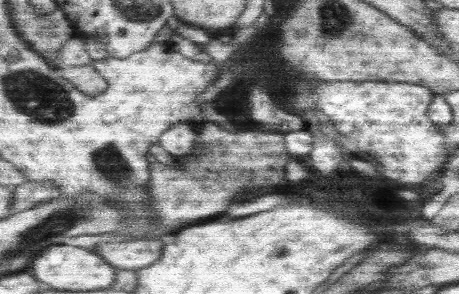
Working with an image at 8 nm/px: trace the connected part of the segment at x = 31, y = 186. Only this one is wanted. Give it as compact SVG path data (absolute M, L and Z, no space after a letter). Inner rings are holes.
M26 181L25 183L14 185L11 211L9 214L16 214L45 203L58 196L57 188L48 181L43 183Z

